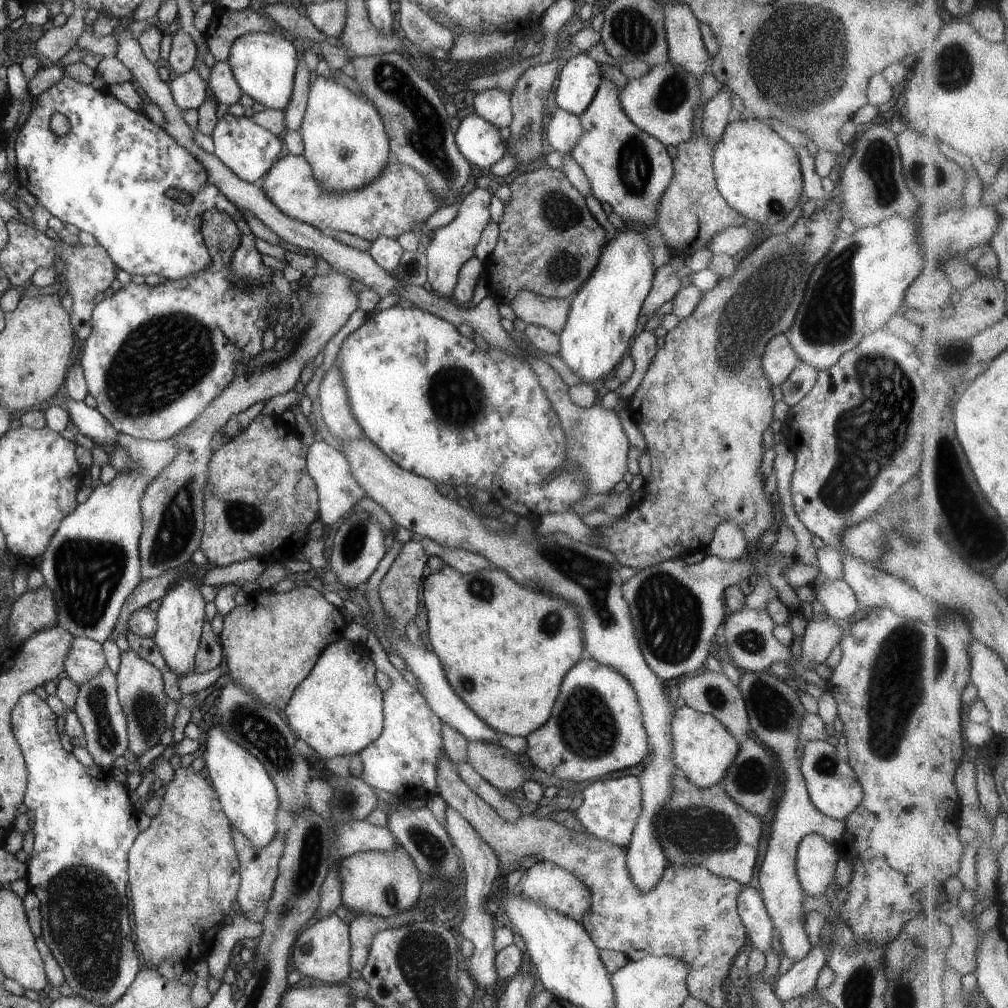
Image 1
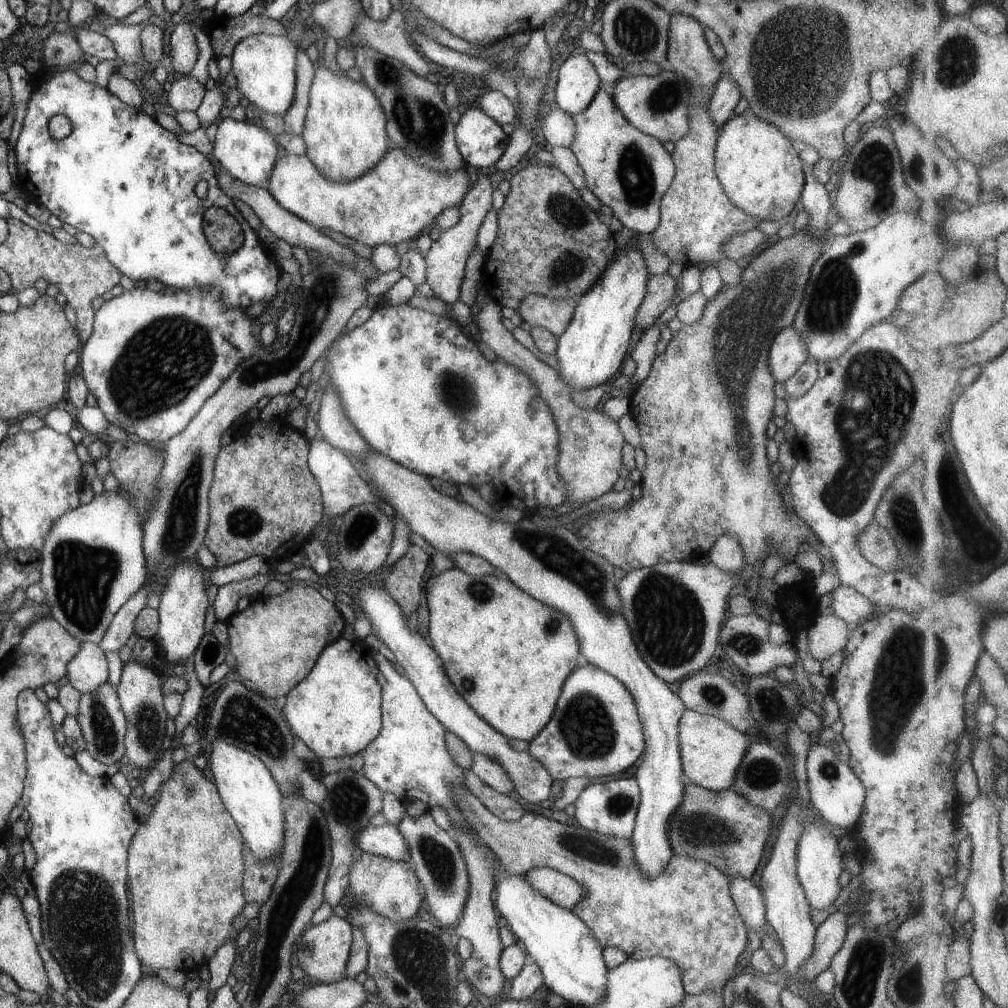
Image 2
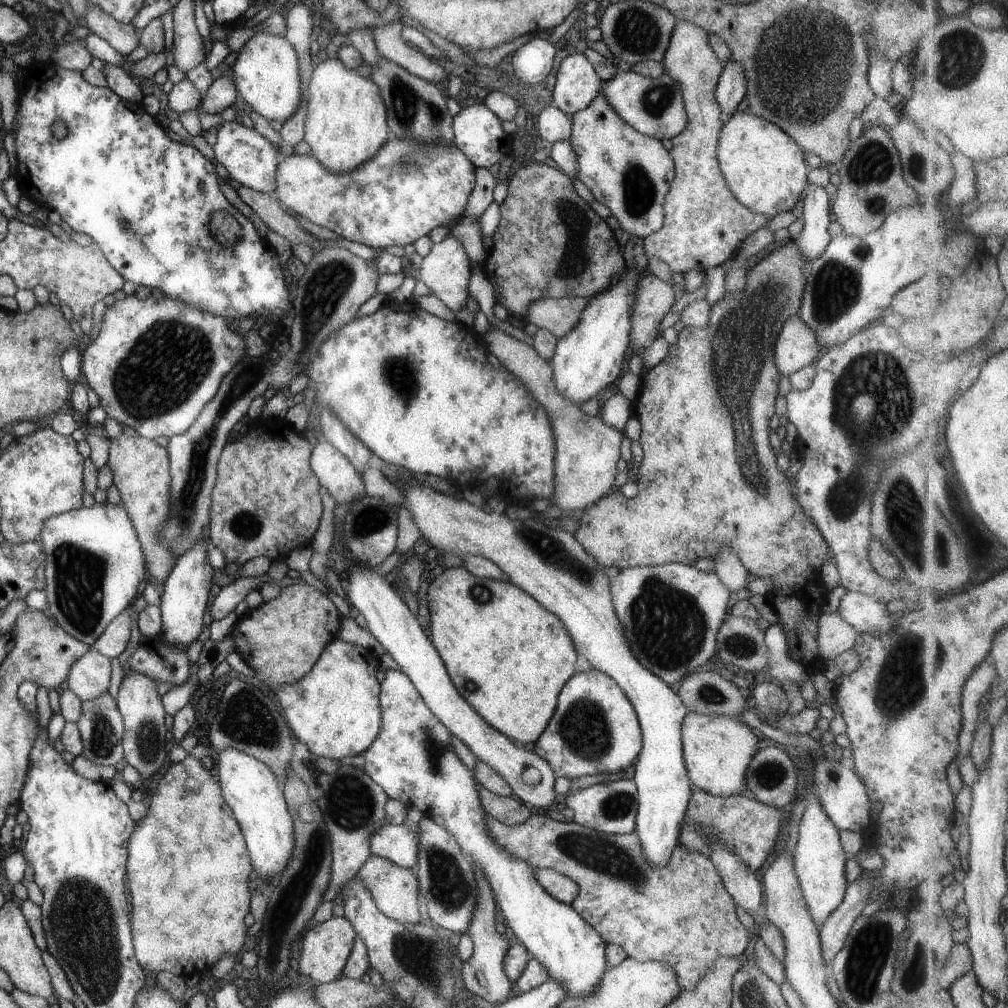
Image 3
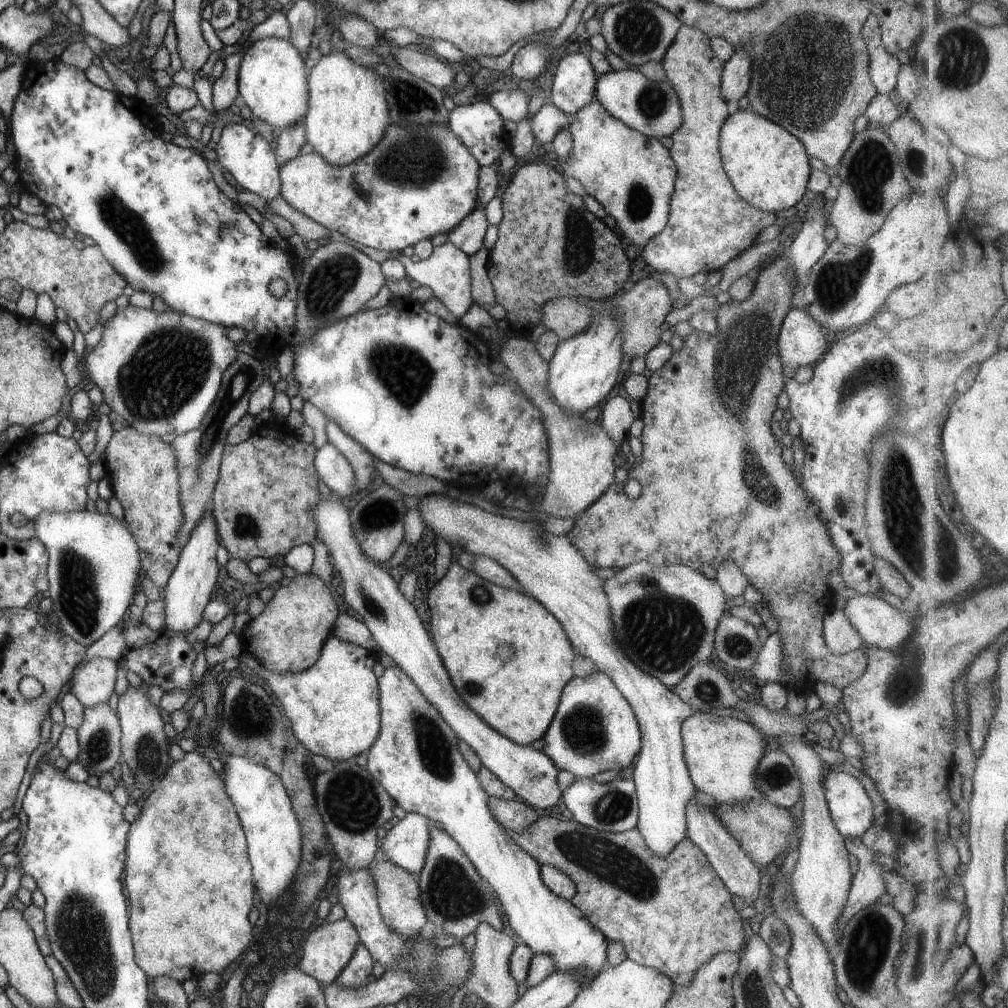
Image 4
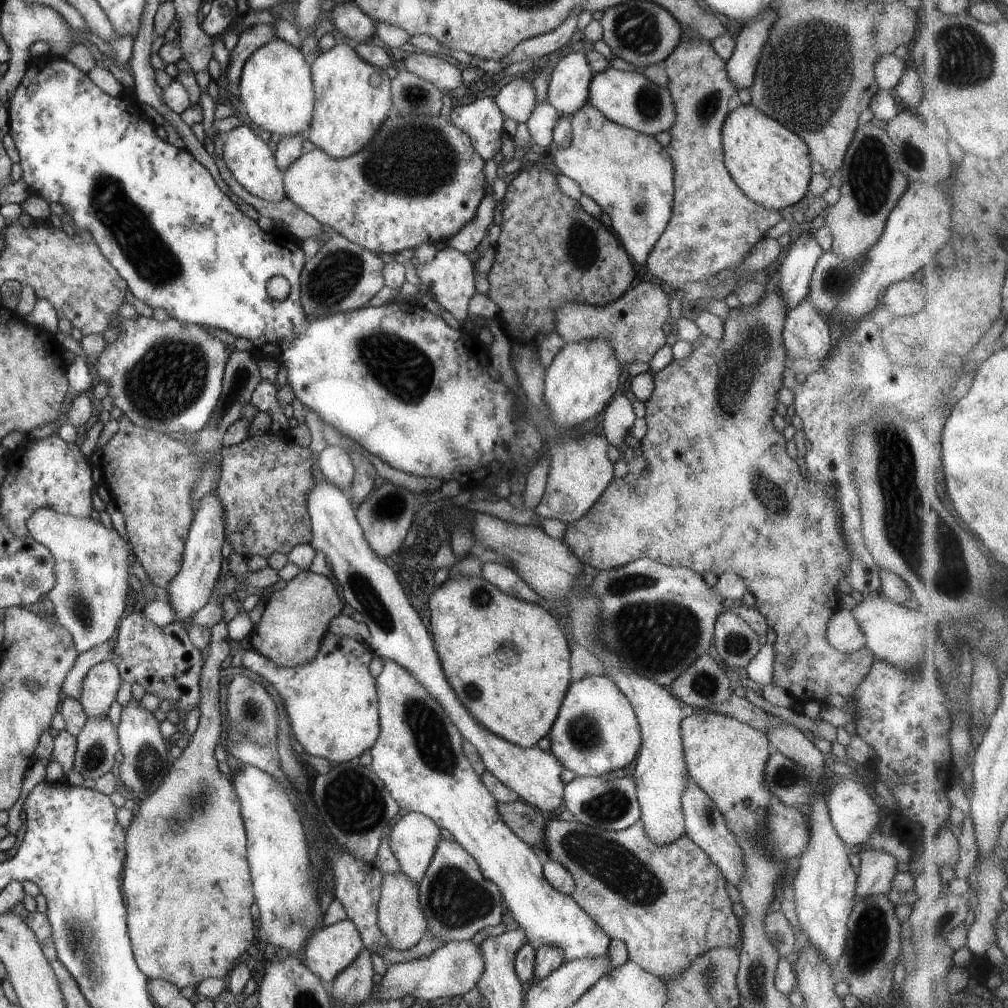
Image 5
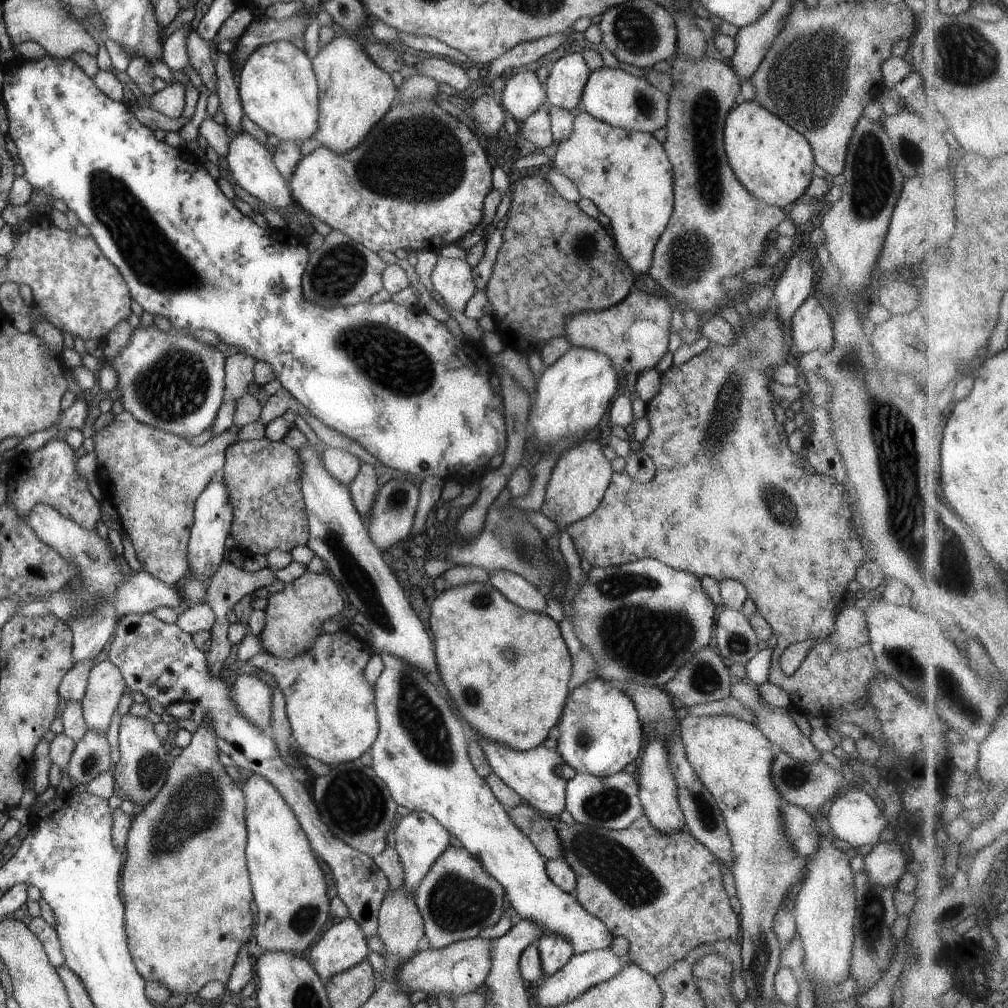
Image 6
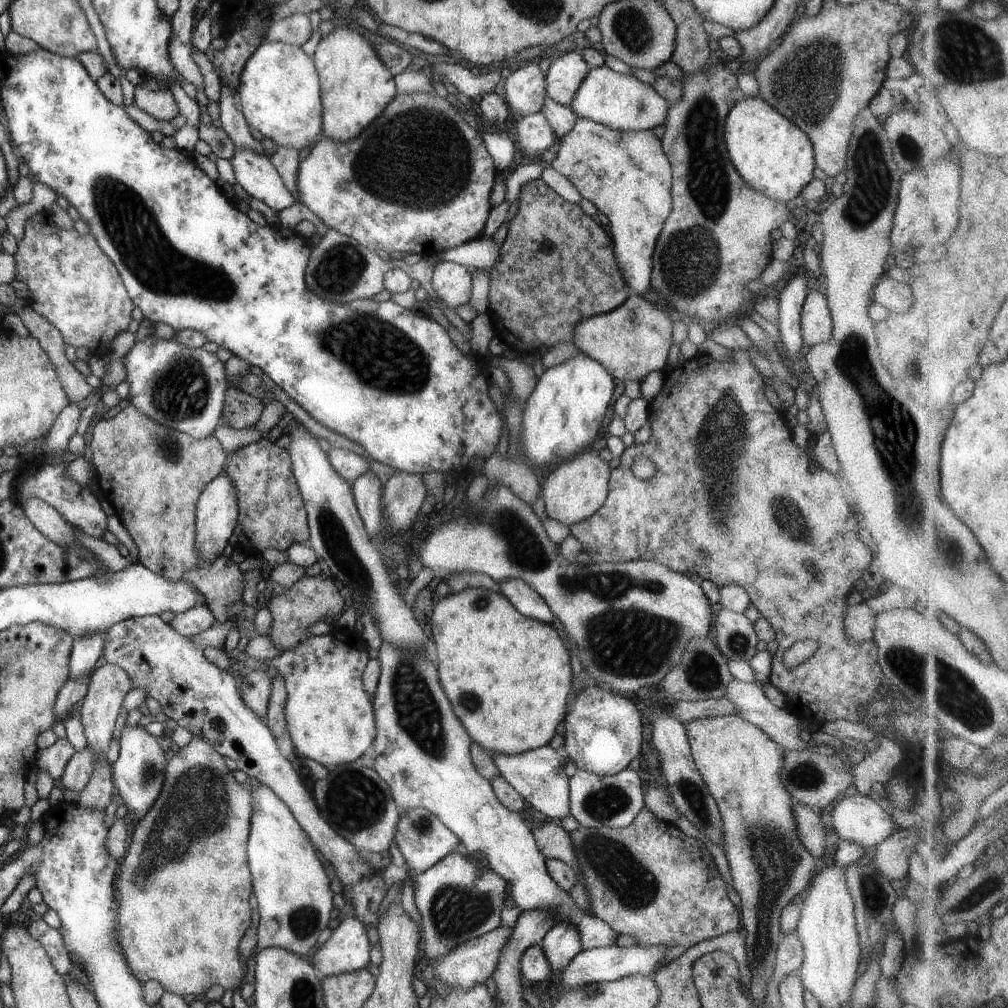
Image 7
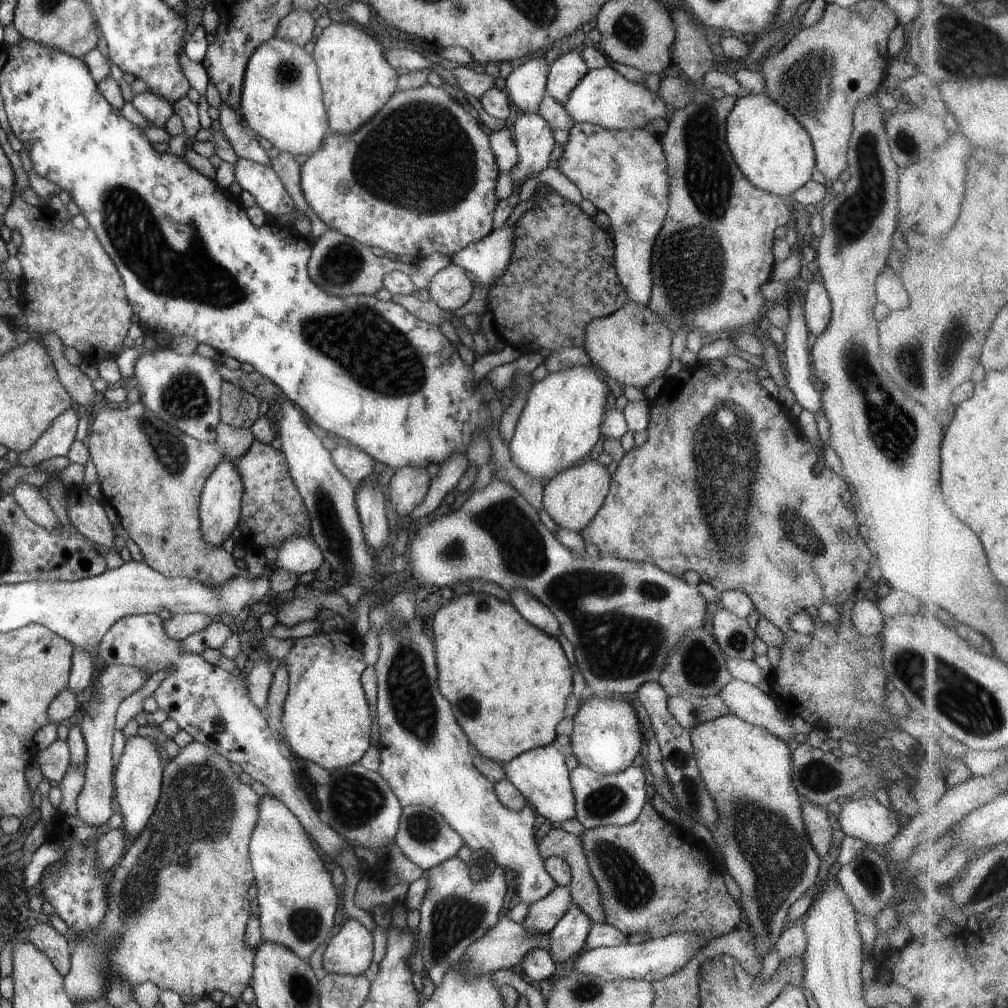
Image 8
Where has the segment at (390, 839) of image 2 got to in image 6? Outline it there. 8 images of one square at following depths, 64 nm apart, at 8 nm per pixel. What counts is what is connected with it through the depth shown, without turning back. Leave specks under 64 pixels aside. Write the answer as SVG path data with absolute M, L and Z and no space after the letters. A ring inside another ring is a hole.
M410 811L409 814L396 819L393 826L393 836L395 839L393 848L402 866L403 886L409 894L413 894L416 885L421 882L433 860L449 846L449 832L430 814Z

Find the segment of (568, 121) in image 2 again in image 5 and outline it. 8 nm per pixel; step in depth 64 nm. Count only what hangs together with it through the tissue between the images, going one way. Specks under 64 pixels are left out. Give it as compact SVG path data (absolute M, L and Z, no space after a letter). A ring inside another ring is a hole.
M545 101L534 107L533 112L524 123L532 145L543 149L551 143L553 126L558 114L559 112Z

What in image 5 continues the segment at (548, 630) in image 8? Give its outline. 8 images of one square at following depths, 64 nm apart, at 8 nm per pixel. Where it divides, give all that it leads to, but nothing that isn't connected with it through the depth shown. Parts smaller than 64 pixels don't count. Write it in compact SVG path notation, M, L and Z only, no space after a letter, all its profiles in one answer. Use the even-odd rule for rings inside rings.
M483 563L480 576L502 594L525 603L539 604L540 597L509 567L498 563Z

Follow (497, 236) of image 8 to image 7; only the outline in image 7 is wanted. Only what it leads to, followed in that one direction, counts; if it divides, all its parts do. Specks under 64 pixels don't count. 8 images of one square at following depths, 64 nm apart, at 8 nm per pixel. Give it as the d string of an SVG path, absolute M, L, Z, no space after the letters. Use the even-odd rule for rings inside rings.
M481 237L437 252L434 256L437 260L453 261L466 268L487 272L499 260L499 244L492 237Z

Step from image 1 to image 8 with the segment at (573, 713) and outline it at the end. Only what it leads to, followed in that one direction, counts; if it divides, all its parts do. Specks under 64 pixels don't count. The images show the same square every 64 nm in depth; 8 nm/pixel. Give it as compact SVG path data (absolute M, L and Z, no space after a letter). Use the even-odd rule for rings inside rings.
M584 695L571 720L569 746L579 765L600 775L610 775L623 772L633 764L633 758L639 754L642 734L630 702Z

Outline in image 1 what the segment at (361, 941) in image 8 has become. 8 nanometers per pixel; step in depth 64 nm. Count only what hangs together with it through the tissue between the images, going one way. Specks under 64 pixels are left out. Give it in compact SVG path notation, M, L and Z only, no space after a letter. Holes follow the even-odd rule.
M332 913L321 917L309 928L303 928L293 942L293 964L295 969L309 978L321 980L329 985L345 982L350 972L349 926Z

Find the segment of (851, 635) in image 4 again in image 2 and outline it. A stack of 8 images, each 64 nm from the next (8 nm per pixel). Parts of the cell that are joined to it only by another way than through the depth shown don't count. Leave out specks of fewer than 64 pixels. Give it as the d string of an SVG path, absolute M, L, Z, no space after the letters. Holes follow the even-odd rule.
M815 616L806 628L808 650L816 661L828 659L837 651L844 652L848 635L856 628L837 616Z

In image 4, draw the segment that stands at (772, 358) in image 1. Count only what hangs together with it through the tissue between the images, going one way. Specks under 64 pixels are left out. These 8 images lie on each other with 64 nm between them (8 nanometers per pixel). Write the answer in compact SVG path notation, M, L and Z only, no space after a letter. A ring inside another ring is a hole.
M791 307L778 335L781 363L795 368L814 366L827 352L828 338L803 310Z

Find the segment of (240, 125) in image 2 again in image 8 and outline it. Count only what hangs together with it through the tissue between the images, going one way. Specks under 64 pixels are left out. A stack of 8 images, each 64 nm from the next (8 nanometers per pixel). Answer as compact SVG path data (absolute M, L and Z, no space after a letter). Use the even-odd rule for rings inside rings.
M237 158L234 164L235 182L249 192L257 206L276 219L289 214L294 208L293 199L271 166L261 166L253 160Z

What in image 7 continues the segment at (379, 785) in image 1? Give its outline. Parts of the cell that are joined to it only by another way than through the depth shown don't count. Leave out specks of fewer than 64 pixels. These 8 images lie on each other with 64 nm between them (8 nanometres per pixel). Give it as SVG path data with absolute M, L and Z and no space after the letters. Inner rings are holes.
M381 642L377 656L380 673L372 697L376 730L371 747L375 753L372 769L389 786L397 808L405 810L411 810L413 807L424 808L435 814L439 822L451 830L455 838L465 846L468 854L477 850L485 854L484 866L501 876L507 886L509 885L510 896L515 902L515 907L521 912L549 908L553 910L555 925L559 920L569 920L569 924L575 924L579 932L581 951L615 945L618 934L615 934L611 927L600 918L581 912L569 894L562 891L549 878L545 866L546 858L539 852L529 830L529 817L523 812L516 813L507 810L493 794L489 781L477 774L469 752L472 740L455 716L451 703L439 684L437 669L431 664L434 660L432 650L428 647L426 652L423 652L423 648L405 650L389 642Z

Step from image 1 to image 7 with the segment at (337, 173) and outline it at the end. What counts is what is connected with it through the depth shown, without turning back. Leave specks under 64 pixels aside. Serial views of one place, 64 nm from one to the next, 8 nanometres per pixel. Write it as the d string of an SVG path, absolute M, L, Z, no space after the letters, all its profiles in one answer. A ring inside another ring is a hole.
M332 28L317 42L311 55L321 94L321 136L347 142L365 130L395 98L393 75L377 58L374 46L352 28Z

